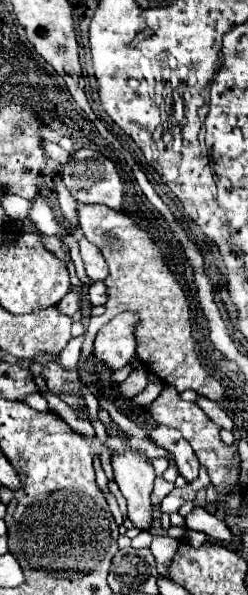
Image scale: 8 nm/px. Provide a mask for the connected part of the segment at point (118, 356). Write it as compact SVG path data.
M121 312L97 332L93 354L111 370L123 368L135 356L135 324L139 324L139 314Z

